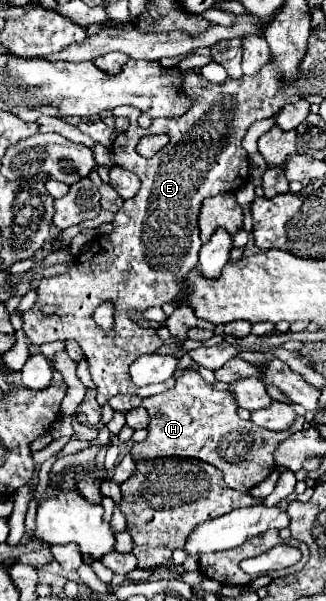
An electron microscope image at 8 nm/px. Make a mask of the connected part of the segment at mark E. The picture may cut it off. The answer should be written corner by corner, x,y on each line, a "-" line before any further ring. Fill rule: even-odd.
272,65
262,67
254,77
228,77
224,83
210,83
200,73
188,73
184,79
182,87
194,95
194,105
180,119
154,119
148,129
142,129
136,121
140,117
136,107
114,109
114,115
130,119
130,127
114,139
110,147
112,157
116,165
138,175
142,187
132,199
124,201
112,221
114,229
106,235
98,235
88,247
88,253
78,255
76,269
40,281
34,311
22,315
22,331
36,347
56,339
78,341
90,365
90,375
98,389
96,401
100,405
106,405
110,397
118,394
146,398
174,387
174,377
147,385
143,390
130,381
130,363
144,353
156,353
164,345
156,329
140,327
130,319
130,313
142,313
154,305
186,299
184,279
198,267
198,251
202,247
198,235
202,199
236,191
248,181
248,153
240,145
244,133
254,121
266,119
286,103
300,99
294,83
288,87
280,85
280,75
-
148,133
166,133
170,137
170,143
150,159
136,153
138,141
-
104,301
116,307
114,333
94,333
92,313
-
42,305
58,305
60,309
52,317
44,317
38,311

